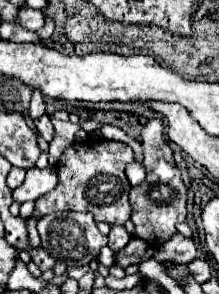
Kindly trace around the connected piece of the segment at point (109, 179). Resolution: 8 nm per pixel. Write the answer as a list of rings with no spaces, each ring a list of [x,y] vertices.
[[[86,138],[84,142],[70,144],[60,156],[58,170],[58,186],[50,190],[46,196],[36,200],[34,216],[44,216],[52,212],[92,212],[96,222],[106,222],[110,226],[124,224],[130,220],[132,208],[128,202],[130,182],[124,174],[128,162],[134,160],[134,152],[130,146],[122,142],[112,142],[104,138]]]

